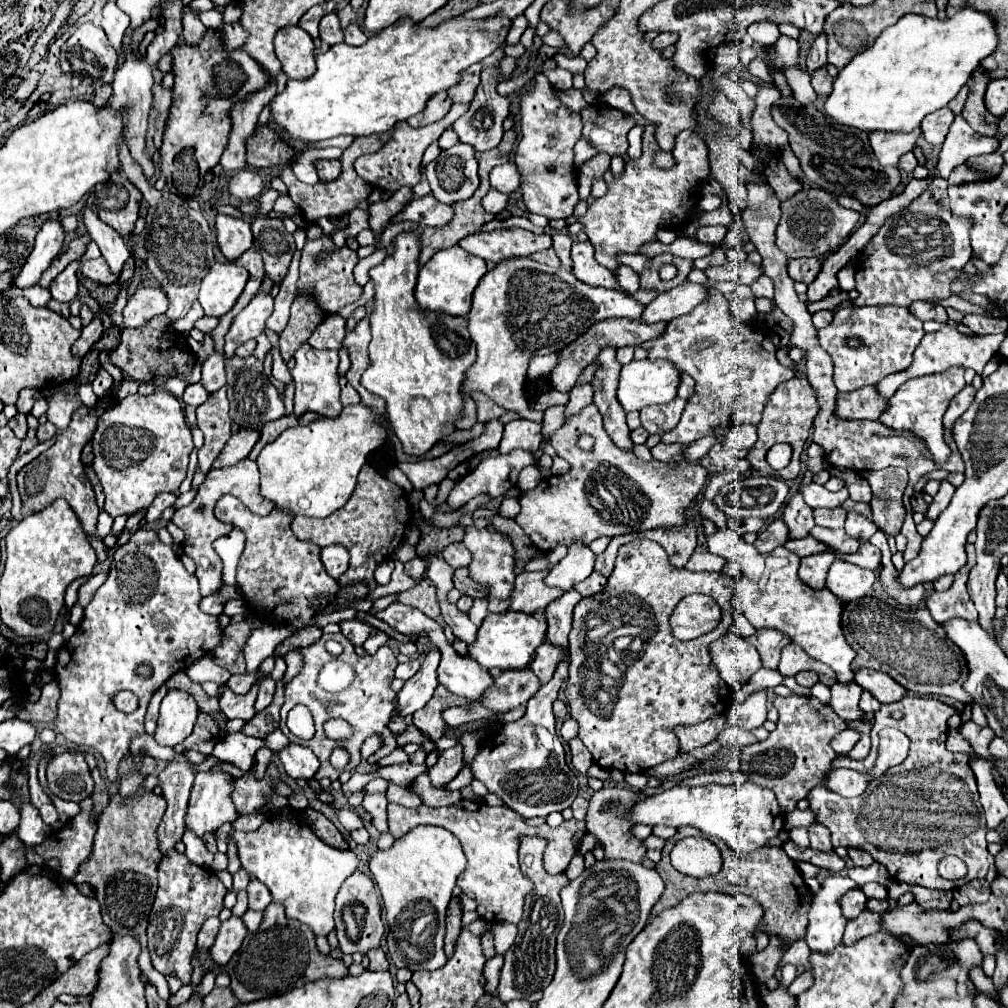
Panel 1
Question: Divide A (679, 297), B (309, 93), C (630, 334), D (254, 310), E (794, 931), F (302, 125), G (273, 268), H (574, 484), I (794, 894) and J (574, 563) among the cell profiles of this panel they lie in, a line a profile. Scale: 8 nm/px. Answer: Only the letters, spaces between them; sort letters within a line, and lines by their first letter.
A
B F
C
D
E I
G
H
J

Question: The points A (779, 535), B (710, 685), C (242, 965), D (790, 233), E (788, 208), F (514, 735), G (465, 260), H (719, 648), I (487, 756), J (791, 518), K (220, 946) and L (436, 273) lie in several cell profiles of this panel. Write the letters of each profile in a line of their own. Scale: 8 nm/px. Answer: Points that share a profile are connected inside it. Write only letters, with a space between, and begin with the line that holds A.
A
B
C
D E
F I
G L
H
J
K

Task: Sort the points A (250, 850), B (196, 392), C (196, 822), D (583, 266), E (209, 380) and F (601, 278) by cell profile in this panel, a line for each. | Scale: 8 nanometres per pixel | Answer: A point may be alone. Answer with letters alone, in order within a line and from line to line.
A
B
C
D F
E

